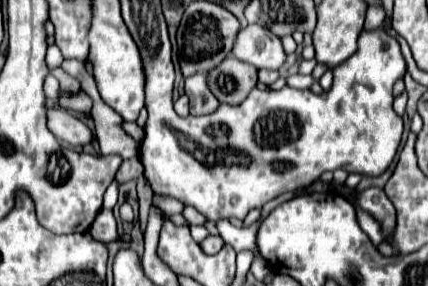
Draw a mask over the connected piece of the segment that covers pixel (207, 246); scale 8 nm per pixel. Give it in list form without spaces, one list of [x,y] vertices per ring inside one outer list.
[[[207,236],[203,242],[201,242],[201,248],[205,254],[217,254],[223,246],[223,238],[221,236]]]

